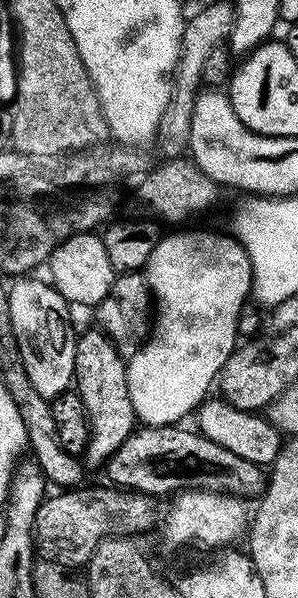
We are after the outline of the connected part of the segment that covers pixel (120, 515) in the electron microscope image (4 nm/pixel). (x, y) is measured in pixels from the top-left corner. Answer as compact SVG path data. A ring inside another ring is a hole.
M106 486L107 488L79 488L76 490L59 490L54 494L56 496L48 495L46 499L44 499L43 504L37 510L37 514L35 515L35 530L34 530L34 538L35 538L35 547L37 549L38 555L45 560L52 560L53 562L61 562L61 566L65 566L66 568L74 568L76 570L82 569L91 559L93 558L93 554L97 550L97 546L102 542L102 540L106 540L109 536L129 536L134 537L136 535L135 532L147 532L151 527L156 527L157 521L161 516L161 508L158 508L156 497L147 496L144 492L129 492L122 488L117 488L114 486Z

